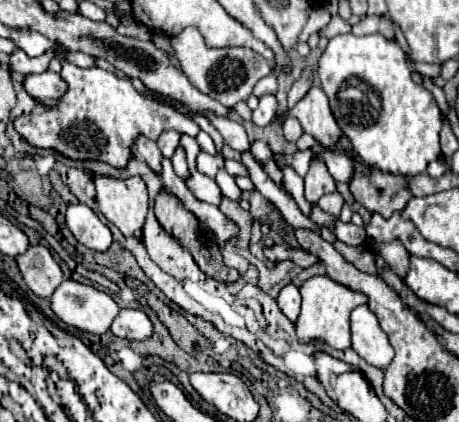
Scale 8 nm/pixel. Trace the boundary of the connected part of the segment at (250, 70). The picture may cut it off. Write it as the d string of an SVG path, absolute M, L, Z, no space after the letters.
M195 27L183 29L179 39L171 39L171 43L175 49L175 57L179 59L179 65L189 77L191 85L197 87L201 93L213 97L215 101L223 103L227 109L233 109L239 101L247 101L255 83L271 73L269 61L263 59L259 53L247 47L211 49L203 43L203 37L199 35L199 31L195 31Z

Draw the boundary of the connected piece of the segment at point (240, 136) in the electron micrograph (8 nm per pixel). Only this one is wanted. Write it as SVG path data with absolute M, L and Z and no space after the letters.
M205 111L203 115L211 121L211 125L213 125L215 129L219 129L219 133L221 133L223 139L225 139L225 143L227 143L231 149L235 149L235 151L239 151L239 153L251 151L251 143L249 143L247 131L245 131L245 127L243 127L241 123L229 119L229 117L217 117L217 115L211 113L211 111Z

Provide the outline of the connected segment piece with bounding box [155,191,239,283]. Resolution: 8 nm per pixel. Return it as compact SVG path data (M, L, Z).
M161 191L161 193L157 195L157 199L155 199L155 217L157 217L159 225L161 225L167 233L171 233L171 235L181 243L181 247L185 247L185 249L193 255L195 263L199 265L199 269L201 269L205 275L209 275L211 279L223 281L223 283L235 283L235 281L239 279L239 273L237 273L235 269L229 269L229 267L223 265L221 253L219 253L219 243L217 243L217 239L215 239L215 233L213 233L211 229L203 227L203 225L197 221L197 217L195 217L193 213L189 213L189 211L183 207L183 203L181 203L175 195L171 195L171 193L167 193L167 191Z

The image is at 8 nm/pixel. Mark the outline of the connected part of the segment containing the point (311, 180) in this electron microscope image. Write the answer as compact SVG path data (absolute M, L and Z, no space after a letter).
M315 161L305 175L305 199L313 205L319 201L321 195L333 193L333 191L337 191L337 189L335 189L335 181L331 179L327 167L323 167L323 163Z

